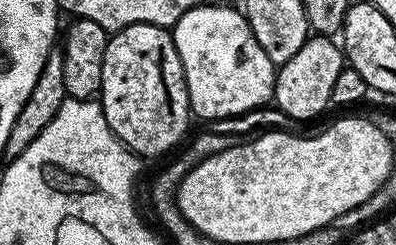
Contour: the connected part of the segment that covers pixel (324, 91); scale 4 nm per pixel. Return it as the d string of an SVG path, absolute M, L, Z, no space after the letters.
M312 34L278 68L275 76L274 106L279 106L291 119L311 119L322 113L331 103L333 85L337 82L337 73L341 73L345 66L345 56L342 46L334 38L325 35Z

